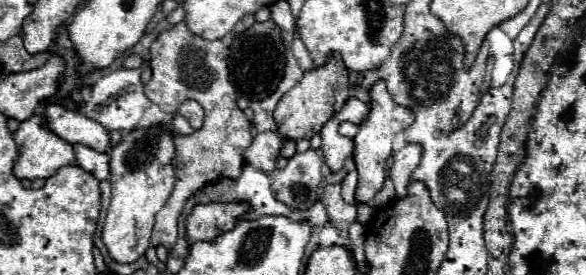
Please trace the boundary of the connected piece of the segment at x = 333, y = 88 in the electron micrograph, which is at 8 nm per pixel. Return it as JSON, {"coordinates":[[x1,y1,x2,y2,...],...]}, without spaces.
{"coordinates":[[330,56,328,62,322,68,314,68,312,72,306,72,302,80,288,90,274,110,274,120,278,124,278,134,286,140,302,140,312,138,320,132,320,128,344,106,344,102,350,98,348,94,348,70,344,68,340,56]]}

